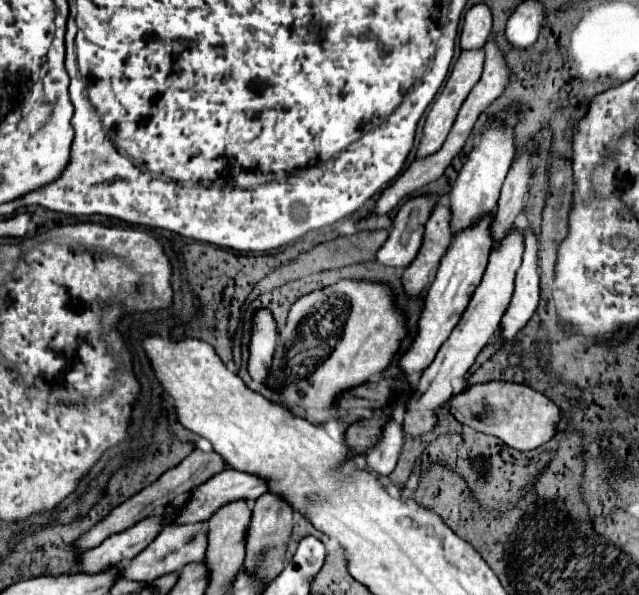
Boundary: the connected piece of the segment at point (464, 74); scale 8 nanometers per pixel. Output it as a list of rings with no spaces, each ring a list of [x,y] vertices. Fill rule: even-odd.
[[[485,50],[461,52],[459,60],[455,62],[455,66],[451,70],[451,76],[449,76],[445,88],[441,90],[441,94],[437,96],[437,100],[433,102],[433,106],[431,106],[427,118],[425,118],[423,138],[419,142],[415,158],[431,156],[431,154],[435,154],[443,146],[443,142],[445,142],[445,138],[447,138],[447,134],[449,134],[449,130],[451,130],[451,126],[453,126],[453,122],[457,118],[457,110],[461,108],[461,102],[465,102],[465,94],[469,94],[469,90],[477,84],[477,78],[481,78],[481,74],[483,74],[483,62],[485,62]]]

